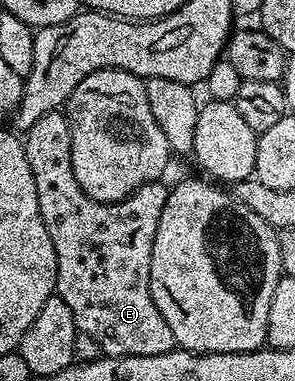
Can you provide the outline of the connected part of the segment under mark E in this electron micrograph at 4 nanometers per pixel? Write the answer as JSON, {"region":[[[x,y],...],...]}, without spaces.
{"region":[[[59,110],[41,116],[37,124],[25,131],[22,143],[25,156],[29,160],[29,168],[33,172],[33,184],[37,184],[37,204],[41,220],[57,252],[55,294],[65,300],[65,304],[69,304],[76,331],[85,336],[93,336],[93,340],[101,344],[104,355],[108,358],[161,356],[176,349],[173,331],[169,324],[165,324],[165,316],[157,312],[157,304],[153,304],[149,276],[153,240],[157,236],[157,224],[165,208],[168,187],[162,186],[164,183],[156,180],[137,188],[120,202],[98,202],[90,198],[81,188],[81,184],[77,184],[77,176],[73,176],[71,129],[66,113]]]}

